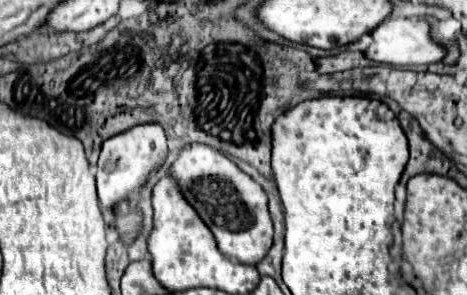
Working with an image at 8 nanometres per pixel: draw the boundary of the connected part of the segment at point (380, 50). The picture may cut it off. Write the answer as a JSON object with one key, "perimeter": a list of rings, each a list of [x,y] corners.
{"perimeter":[[[391,18],[383,22],[373,34],[375,42],[365,50],[365,56],[391,66],[421,66],[421,64],[433,64],[441,62],[447,56],[447,46],[435,42],[431,38],[431,26],[425,18],[409,20],[409,18]]]}

